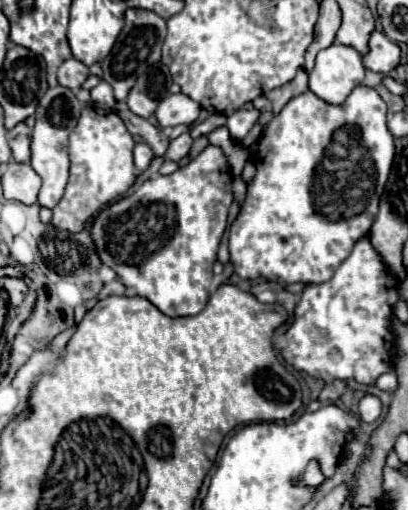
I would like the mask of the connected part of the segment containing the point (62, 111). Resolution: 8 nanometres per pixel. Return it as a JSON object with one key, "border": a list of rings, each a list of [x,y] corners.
{"border":[[[63,86],[49,88],[37,106],[37,112],[35,112],[37,122],[35,122],[33,138],[31,138],[31,166],[43,178],[43,186],[39,190],[39,200],[37,200],[41,206],[55,208],[65,192],[67,178],[69,178],[67,142],[69,142],[69,132],[77,126],[81,110],[83,110],[83,104],[77,100],[77,96],[69,88],[63,88]]]}

